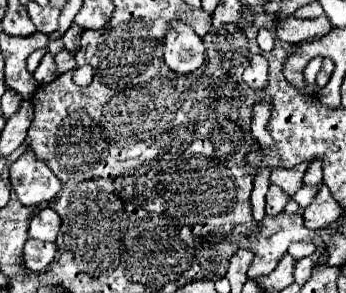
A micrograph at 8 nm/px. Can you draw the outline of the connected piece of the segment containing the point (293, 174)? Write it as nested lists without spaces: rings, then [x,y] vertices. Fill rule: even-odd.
[[[303,162],[295,168],[271,168],[271,184],[277,184],[283,192],[293,196],[303,186],[303,174],[309,162]]]

